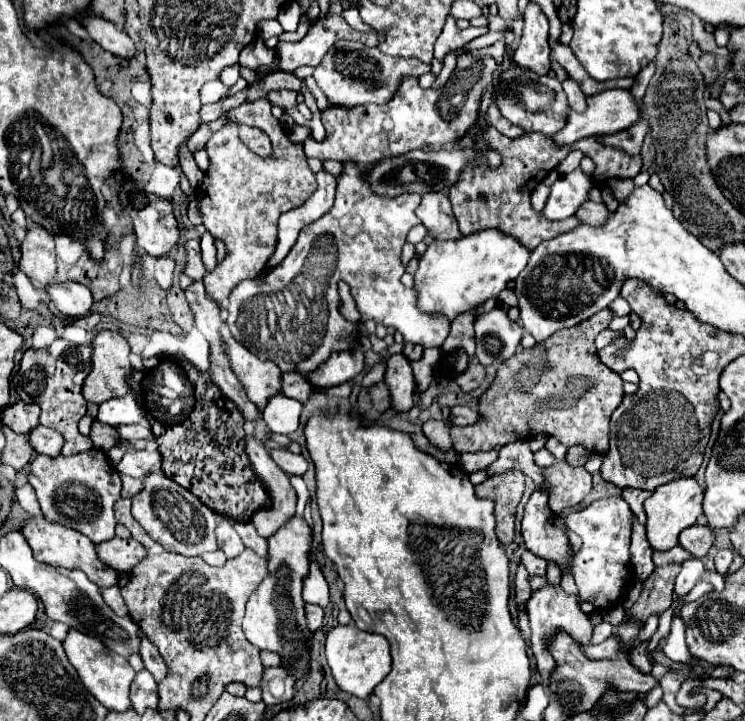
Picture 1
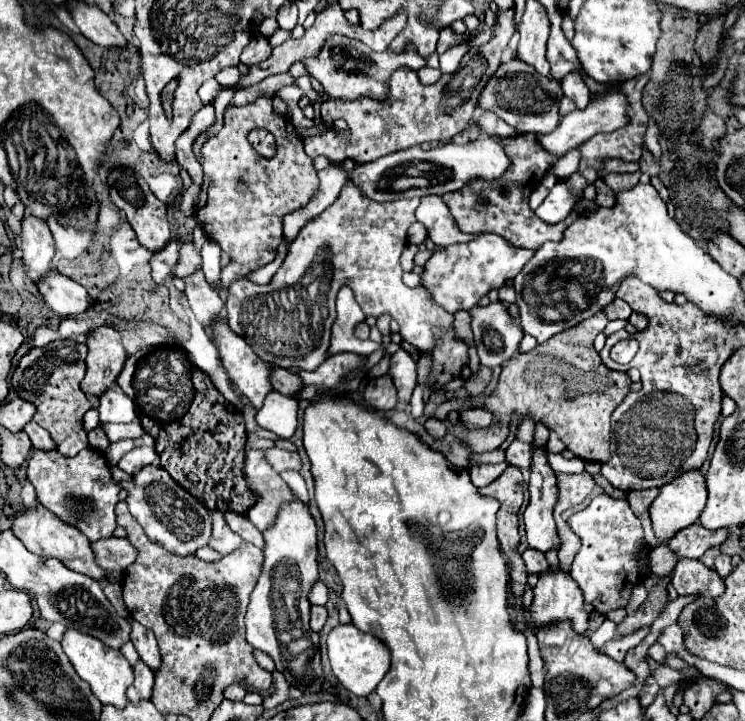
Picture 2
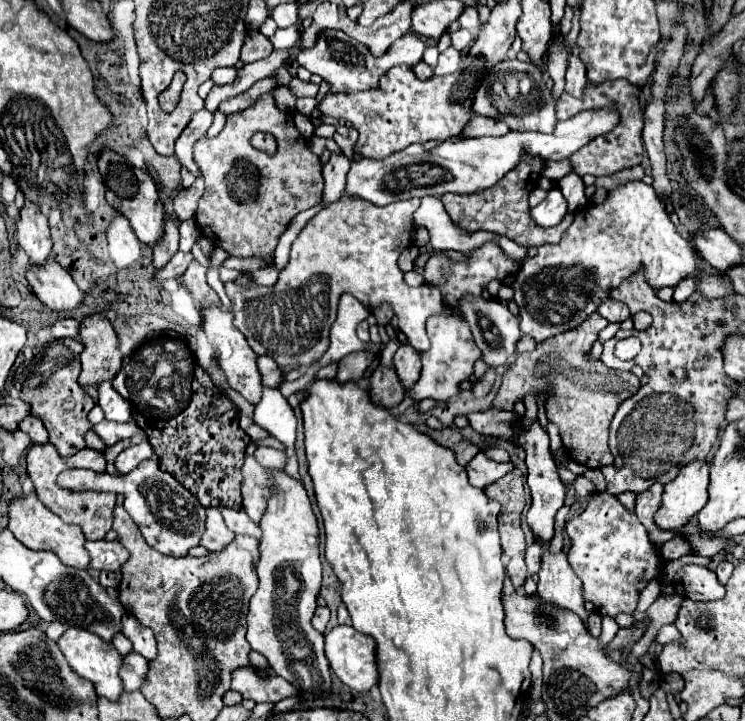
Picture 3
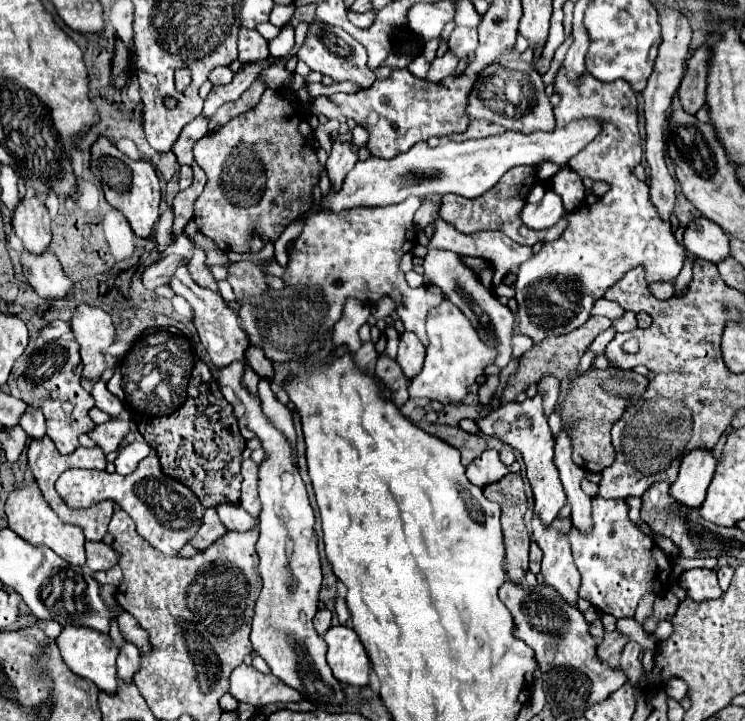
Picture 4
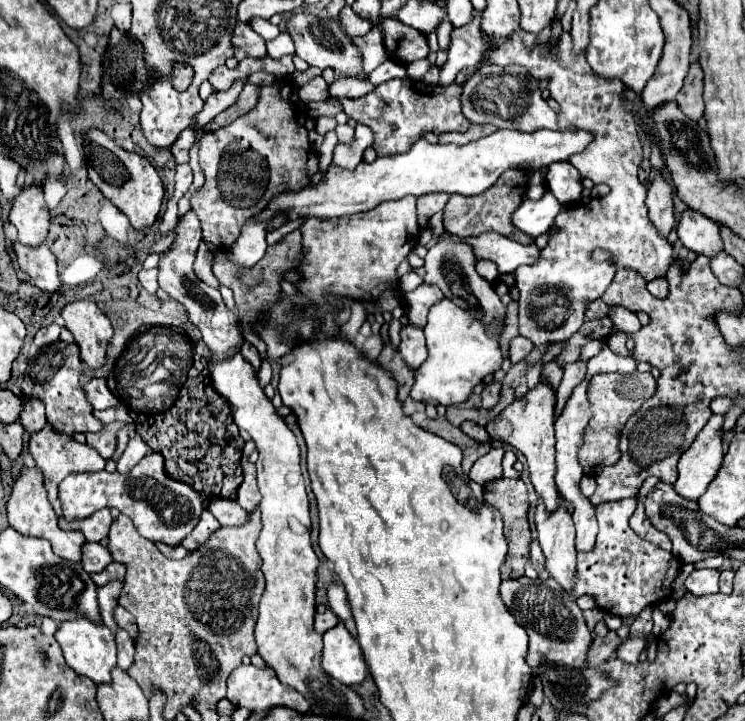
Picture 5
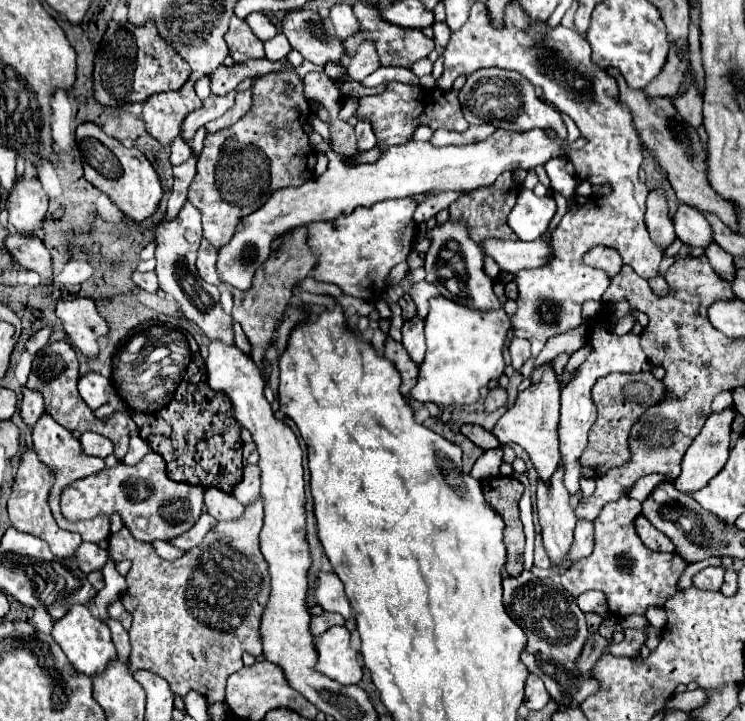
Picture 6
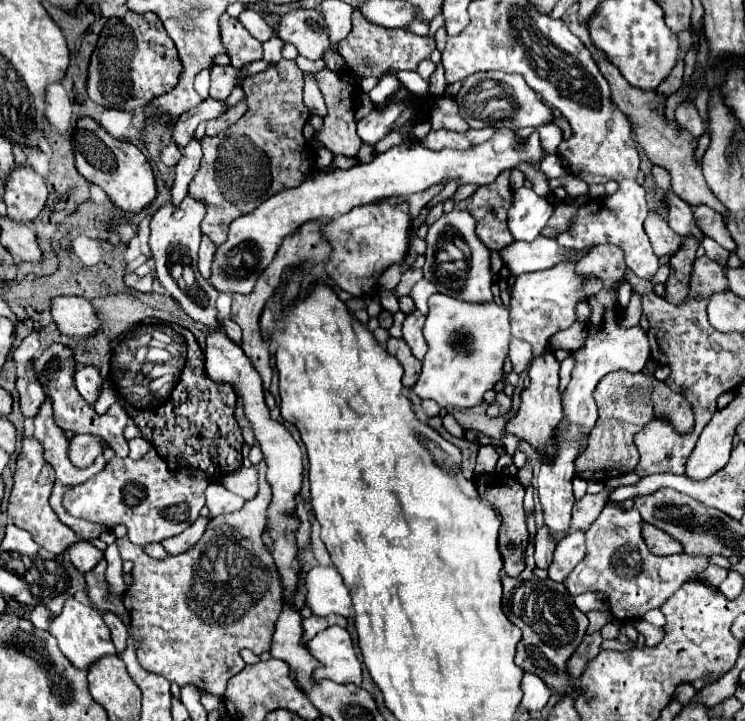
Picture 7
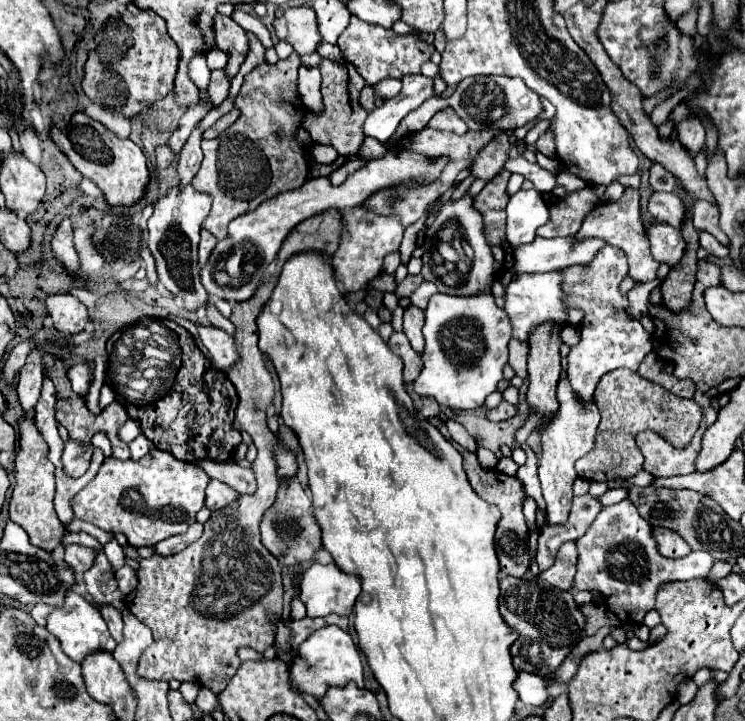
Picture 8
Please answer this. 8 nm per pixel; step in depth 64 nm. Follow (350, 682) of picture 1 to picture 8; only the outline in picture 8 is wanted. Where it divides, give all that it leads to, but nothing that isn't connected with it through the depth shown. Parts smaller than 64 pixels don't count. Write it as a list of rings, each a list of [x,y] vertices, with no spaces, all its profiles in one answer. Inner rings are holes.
[[[326,626],[308,636],[296,650],[288,666],[288,684],[294,692],[310,694],[316,700],[326,696],[328,688],[344,688],[348,682],[356,682],[358,688],[364,686],[364,666],[360,648],[354,644],[352,636],[338,626]]]

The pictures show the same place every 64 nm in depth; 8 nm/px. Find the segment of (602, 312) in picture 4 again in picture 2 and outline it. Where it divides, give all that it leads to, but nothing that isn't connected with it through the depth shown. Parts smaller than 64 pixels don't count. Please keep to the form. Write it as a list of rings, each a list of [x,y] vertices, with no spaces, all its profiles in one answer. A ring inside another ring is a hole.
[[[614,300],[614,302],[608,304],[602,312],[606,314],[608,320],[628,320],[630,314],[632,314],[630,306],[628,306],[626,302],[622,302],[622,300]]]

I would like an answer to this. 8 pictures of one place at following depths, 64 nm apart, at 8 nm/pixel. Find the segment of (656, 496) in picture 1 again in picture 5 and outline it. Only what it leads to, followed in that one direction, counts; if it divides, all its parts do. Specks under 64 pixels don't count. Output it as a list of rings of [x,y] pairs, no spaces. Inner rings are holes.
[[[714,414],[702,432],[696,436],[694,444],[682,454],[678,462],[678,480],[674,482],[674,490],[690,500],[698,500],[708,484],[714,480],[718,468],[722,466],[722,430],[724,416]]]

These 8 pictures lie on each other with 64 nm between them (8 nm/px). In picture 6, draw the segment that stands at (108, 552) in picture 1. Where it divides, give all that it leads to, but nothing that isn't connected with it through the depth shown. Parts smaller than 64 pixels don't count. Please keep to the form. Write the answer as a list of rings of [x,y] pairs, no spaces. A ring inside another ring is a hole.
[[[82,542],[78,546],[78,550],[74,552],[74,560],[78,562],[78,568],[82,568],[82,572],[94,572],[104,568],[106,560],[108,560],[108,552],[102,550],[98,544],[92,542]]]

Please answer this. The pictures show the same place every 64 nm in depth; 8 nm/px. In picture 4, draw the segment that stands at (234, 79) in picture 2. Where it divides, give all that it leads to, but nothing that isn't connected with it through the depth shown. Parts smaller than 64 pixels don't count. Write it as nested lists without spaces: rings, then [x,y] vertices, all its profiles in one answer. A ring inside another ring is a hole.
[[[218,66],[210,72],[210,82],[213,86],[225,86],[230,84],[232,76],[234,76],[234,72],[230,70],[229,66]]]

